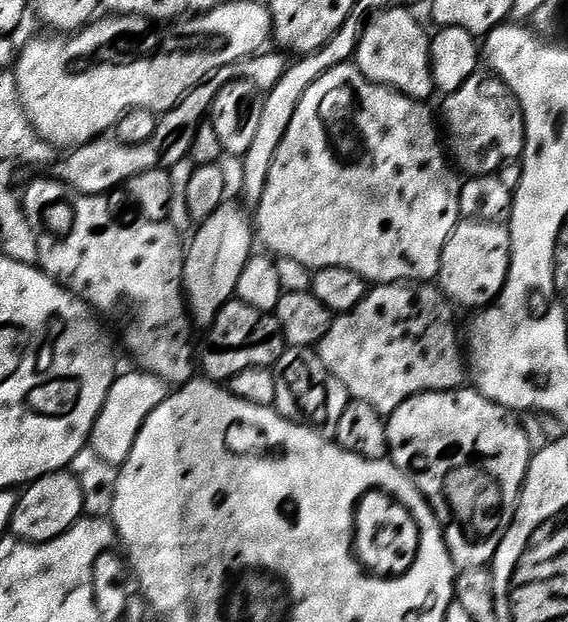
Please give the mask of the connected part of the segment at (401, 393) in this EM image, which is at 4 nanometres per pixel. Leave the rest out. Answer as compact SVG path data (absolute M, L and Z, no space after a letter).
M383 283L374 286L372 290L365 294L363 301L359 301L359 305L355 305L355 309L338 314L334 318L331 329L327 329L327 337L323 337L323 341L317 344L315 350L317 356L323 361L323 365L327 365L327 369L339 381L343 381L343 385L347 389L347 393L353 399L359 401L367 401L367 405L371 405L371 409L375 409L380 415L388 416L395 409L399 409L399 405L403 405L403 401L407 401L416 395L423 393L431 393L432 391L455 391L462 386L461 383L467 379L467 355L463 350L463 339L457 336L457 323L453 320L453 311L455 307L450 300L445 298L445 292L437 285L410 285L408 283Z

